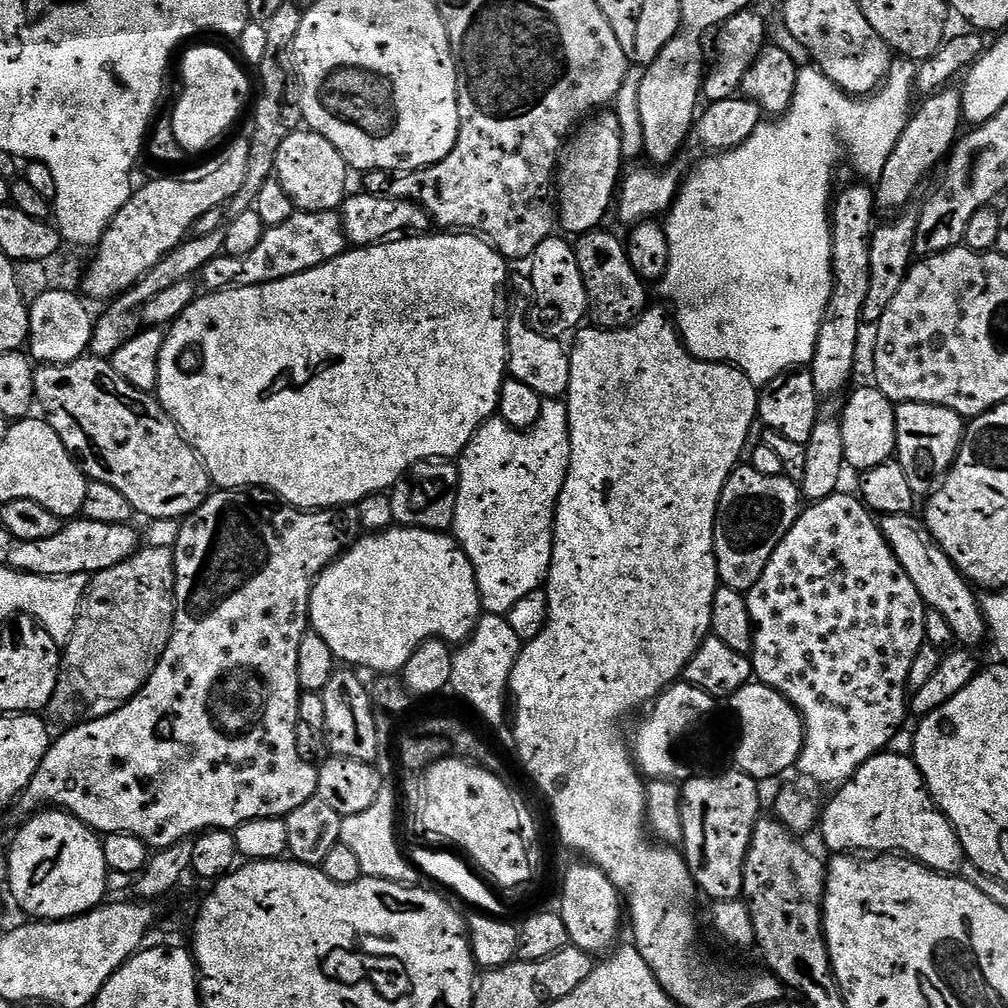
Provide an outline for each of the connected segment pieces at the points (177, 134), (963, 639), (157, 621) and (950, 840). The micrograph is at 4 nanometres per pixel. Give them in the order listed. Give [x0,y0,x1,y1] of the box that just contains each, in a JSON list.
[[170,44,248,152],[879,514,990,650],[47,546,176,726],[818,750,966,873]]

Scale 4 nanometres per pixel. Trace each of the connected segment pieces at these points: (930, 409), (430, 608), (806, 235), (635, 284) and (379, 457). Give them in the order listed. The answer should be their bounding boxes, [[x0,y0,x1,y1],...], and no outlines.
[[895,402,965,497],[308,526,481,674],[658,58,917,386],[575,230,650,328],[155,234,510,510]]

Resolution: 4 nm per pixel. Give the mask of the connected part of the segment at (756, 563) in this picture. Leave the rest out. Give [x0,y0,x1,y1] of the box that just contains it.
[714,466,802,594]

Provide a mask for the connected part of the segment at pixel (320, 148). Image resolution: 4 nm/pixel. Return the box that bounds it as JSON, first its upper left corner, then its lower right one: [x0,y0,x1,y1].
[274,130,350,212]

